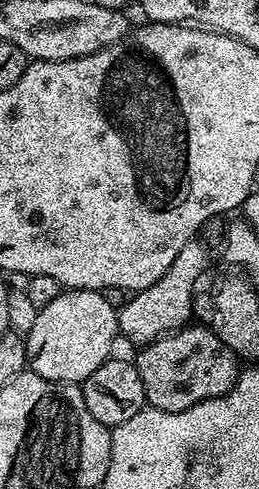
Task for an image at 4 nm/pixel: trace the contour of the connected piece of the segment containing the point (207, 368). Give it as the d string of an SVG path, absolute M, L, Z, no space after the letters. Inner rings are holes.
M184 326L138 349L135 369L141 374L147 404L166 412L184 412L209 398L224 396L237 382L241 361L210 327Z

